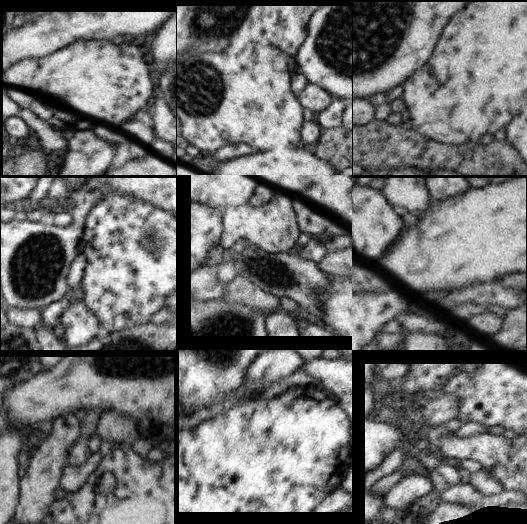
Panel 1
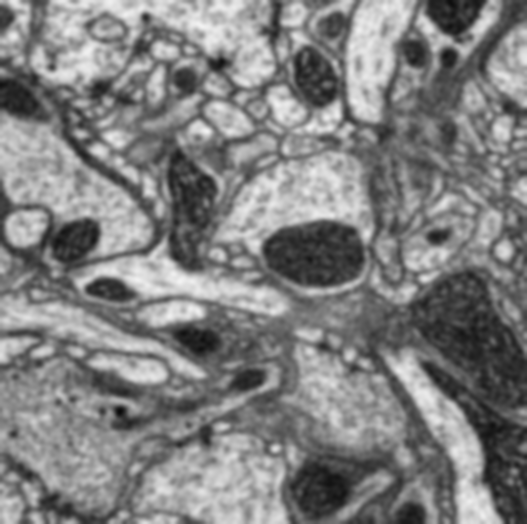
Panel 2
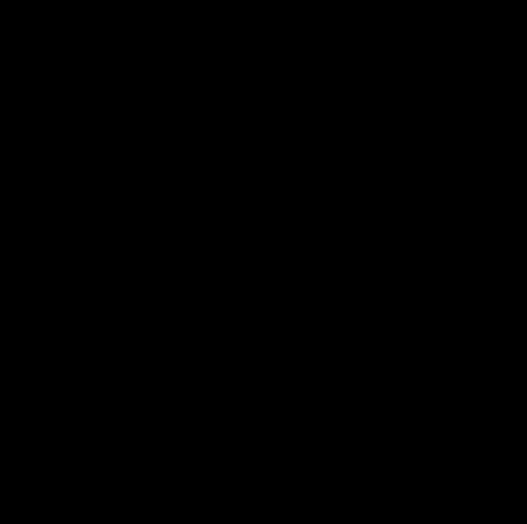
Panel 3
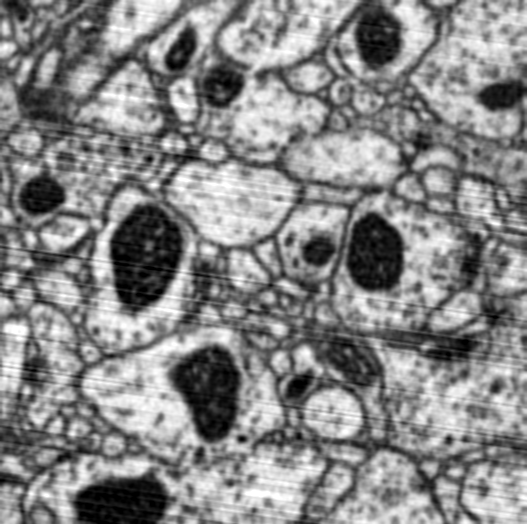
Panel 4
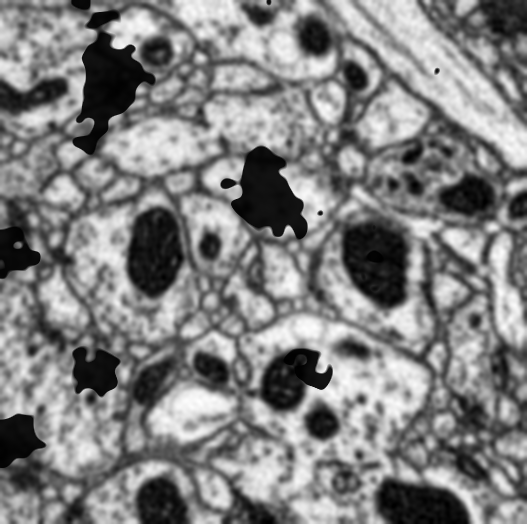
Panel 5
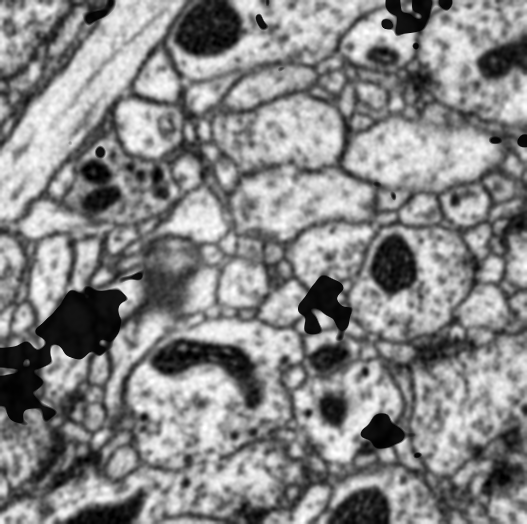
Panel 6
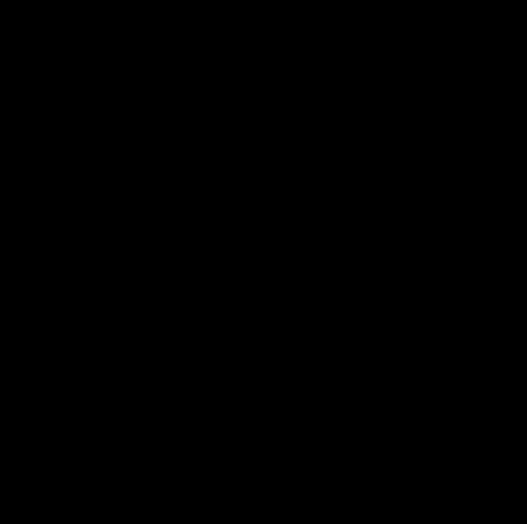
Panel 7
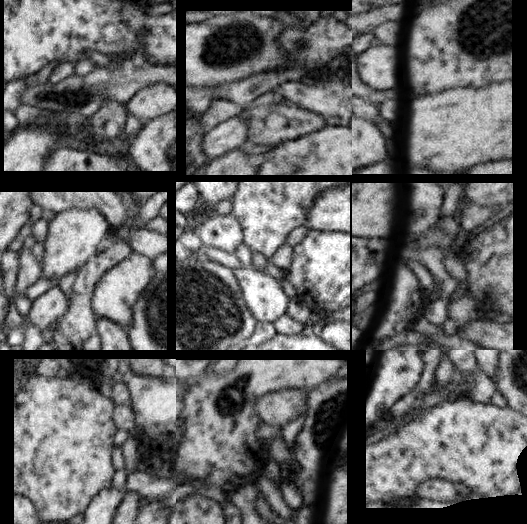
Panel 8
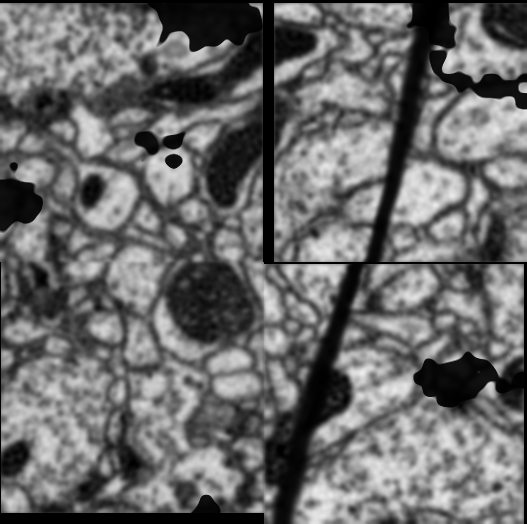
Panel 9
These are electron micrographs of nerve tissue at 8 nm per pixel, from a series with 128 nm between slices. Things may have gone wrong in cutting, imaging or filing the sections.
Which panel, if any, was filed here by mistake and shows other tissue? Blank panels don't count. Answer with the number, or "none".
2

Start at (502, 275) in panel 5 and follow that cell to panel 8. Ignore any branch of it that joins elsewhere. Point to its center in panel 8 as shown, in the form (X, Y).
(72, 236)

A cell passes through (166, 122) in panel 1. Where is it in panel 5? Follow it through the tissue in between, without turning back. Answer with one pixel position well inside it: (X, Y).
(330, 100)

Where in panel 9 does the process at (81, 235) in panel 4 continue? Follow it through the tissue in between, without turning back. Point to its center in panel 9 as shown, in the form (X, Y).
(139, 350)

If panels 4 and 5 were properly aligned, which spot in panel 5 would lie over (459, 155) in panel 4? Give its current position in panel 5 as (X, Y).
(74, 154)

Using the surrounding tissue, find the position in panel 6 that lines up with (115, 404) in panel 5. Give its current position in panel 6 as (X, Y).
(414, 400)

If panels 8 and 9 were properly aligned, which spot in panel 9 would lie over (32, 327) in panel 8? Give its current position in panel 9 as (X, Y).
(45, 300)

